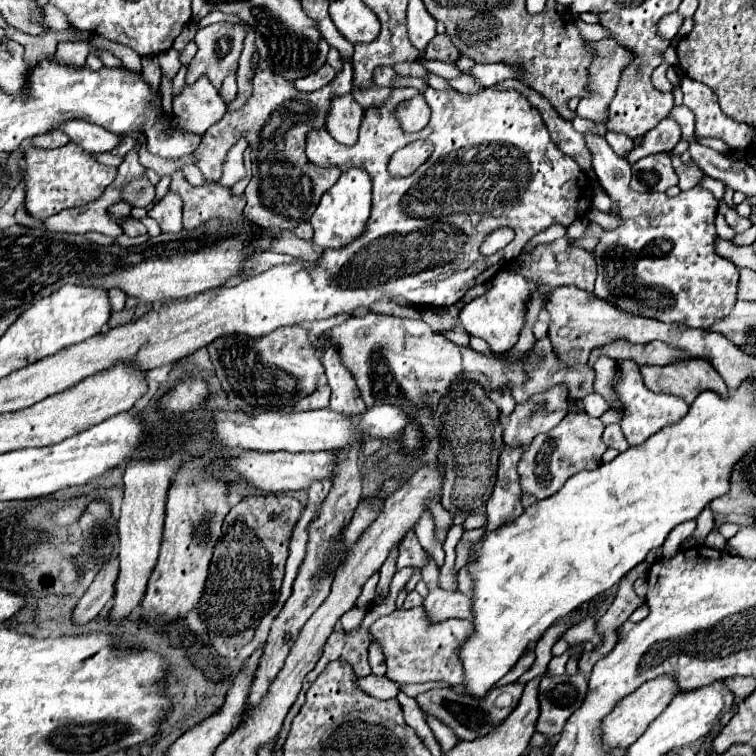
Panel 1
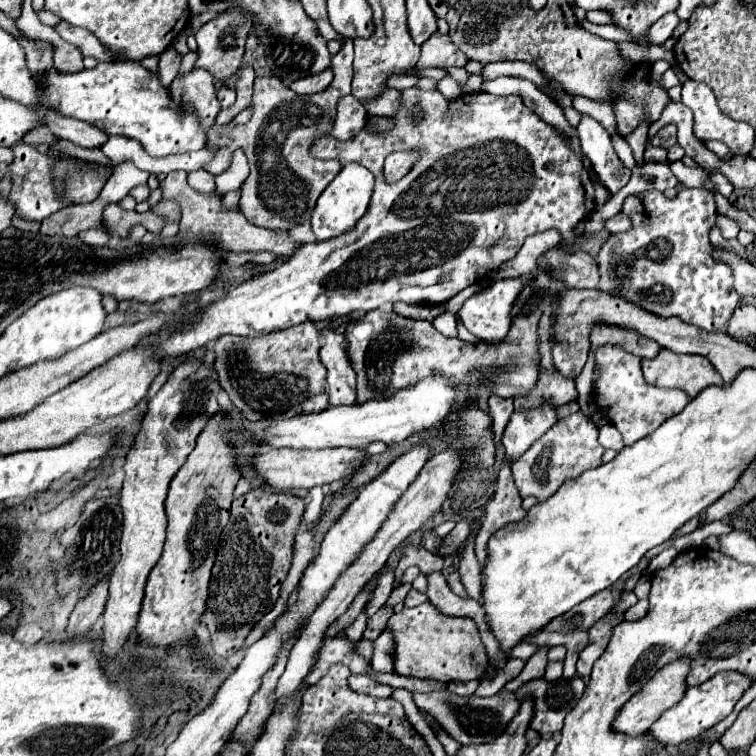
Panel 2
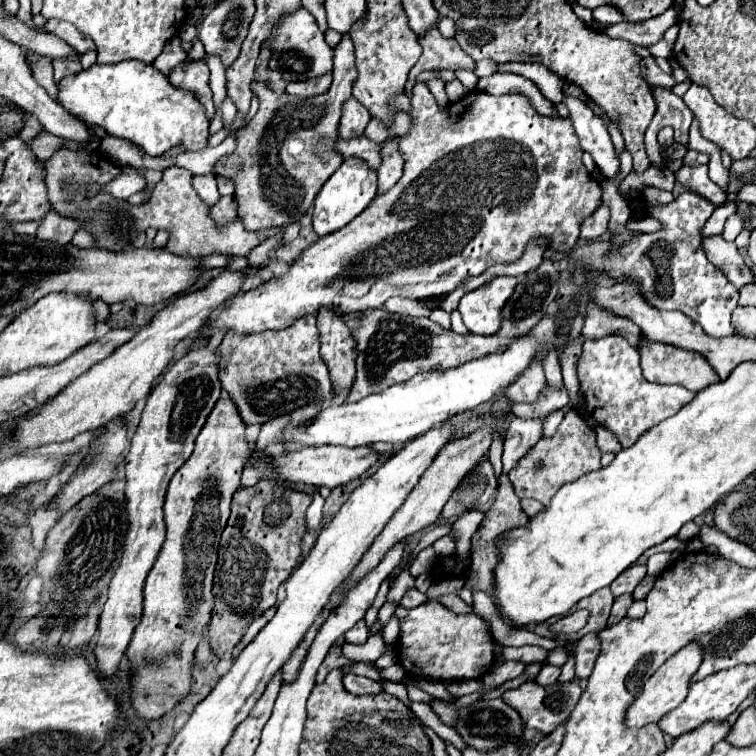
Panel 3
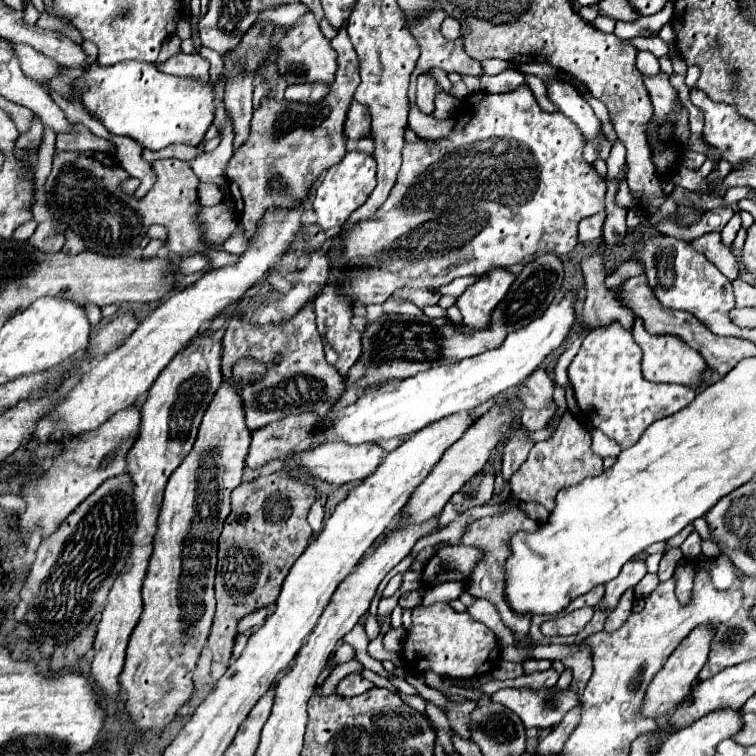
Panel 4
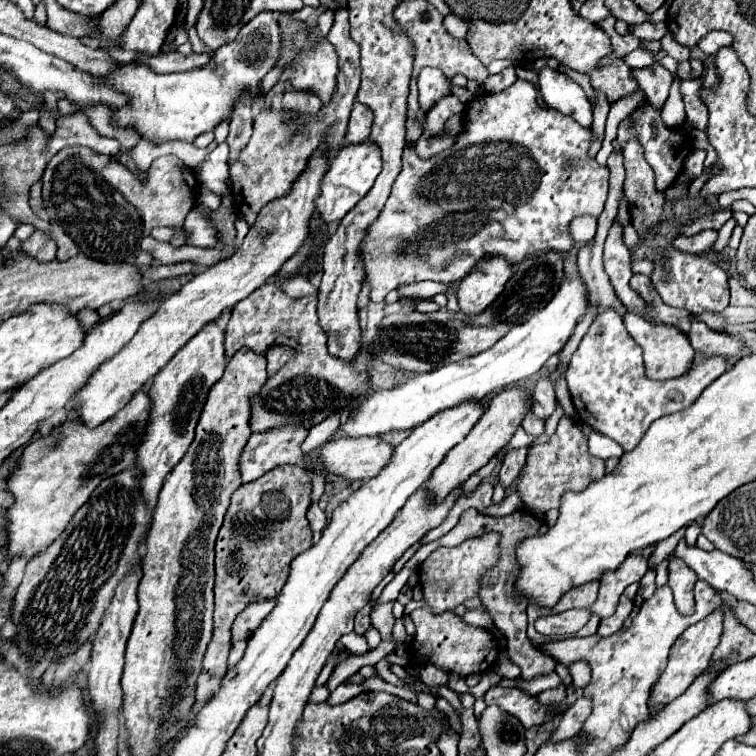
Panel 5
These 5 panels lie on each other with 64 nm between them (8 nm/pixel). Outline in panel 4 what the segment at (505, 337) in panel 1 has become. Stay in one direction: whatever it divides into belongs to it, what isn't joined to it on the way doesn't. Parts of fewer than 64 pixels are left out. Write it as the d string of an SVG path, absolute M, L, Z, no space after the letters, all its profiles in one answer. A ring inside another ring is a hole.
M496 268L490 274L482 276L474 286L470 286L456 302L464 316L464 324L474 330L486 330L496 304L504 300L514 278L516 276L504 268Z

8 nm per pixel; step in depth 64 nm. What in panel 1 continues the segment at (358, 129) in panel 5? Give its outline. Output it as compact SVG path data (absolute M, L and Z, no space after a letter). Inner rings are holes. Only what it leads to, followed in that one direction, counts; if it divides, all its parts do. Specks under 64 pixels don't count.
M352 94L336 96L330 100L326 128L340 144L346 144L346 146L356 144L362 114L364 114L364 108L356 104Z

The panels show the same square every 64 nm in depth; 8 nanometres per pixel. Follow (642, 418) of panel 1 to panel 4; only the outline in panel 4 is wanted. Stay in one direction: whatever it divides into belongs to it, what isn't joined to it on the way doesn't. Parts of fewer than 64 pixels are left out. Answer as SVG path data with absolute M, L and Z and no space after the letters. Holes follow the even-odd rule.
M610 324L608 328L588 332L580 352L568 368L568 378L574 386L580 410L588 412L588 420L594 428L614 438L622 448L634 446L652 422L676 414L696 396L696 390L680 384L654 384L644 380L640 360L642 350L634 342L632 334L618 324Z

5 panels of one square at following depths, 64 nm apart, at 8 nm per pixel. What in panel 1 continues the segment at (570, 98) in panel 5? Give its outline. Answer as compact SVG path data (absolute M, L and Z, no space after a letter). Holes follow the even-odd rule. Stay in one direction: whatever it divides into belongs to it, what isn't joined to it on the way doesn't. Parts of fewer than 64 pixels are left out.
M586 134L588 148L592 150L592 164L598 176L600 186L616 202L620 226L614 230L604 230L604 236L594 248L594 260L598 264L596 278L596 296L614 304L622 312L654 318L666 324L684 324L690 328L708 328L716 320L728 316L736 304L736 286L738 286L738 266L732 260L726 260L716 254L716 228L714 216L718 202L710 190L694 186L678 196L670 198L666 193L634 192L630 190L630 164L616 156L610 144L602 136Z

